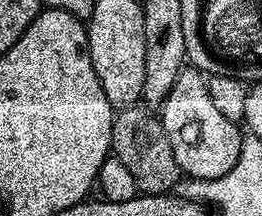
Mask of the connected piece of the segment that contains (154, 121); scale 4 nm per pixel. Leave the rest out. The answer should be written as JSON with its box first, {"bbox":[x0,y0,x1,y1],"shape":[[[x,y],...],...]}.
{"bbox":[111,105,181,195],"shape":[[[143,105],[122,108],[111,121],[111,155],[129,169],[133,181],[145,195],[165,195],[174,192],[181,182],[173,145],[163,128],[162,118]]]}

